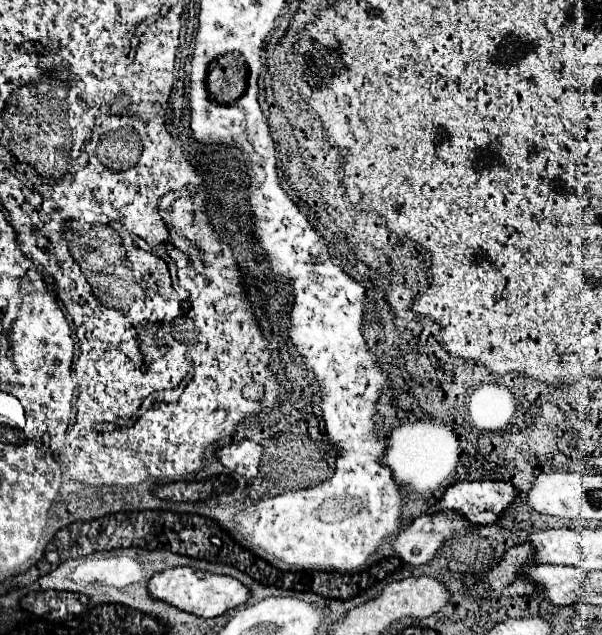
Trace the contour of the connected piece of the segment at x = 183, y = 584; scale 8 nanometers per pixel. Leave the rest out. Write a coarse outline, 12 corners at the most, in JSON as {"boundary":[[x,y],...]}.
{"boundary":[[172,567],[148,581],[156,599],[218,617],[252,597],[230,575]]}

